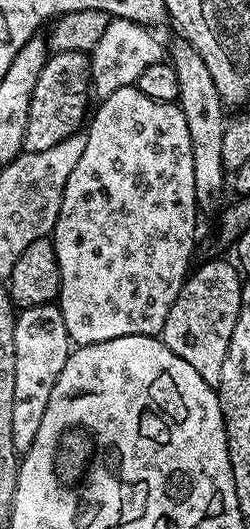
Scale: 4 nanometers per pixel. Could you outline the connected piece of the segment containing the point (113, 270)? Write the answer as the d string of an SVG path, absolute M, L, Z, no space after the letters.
M128 85L114 94L105 97L95 115L92 114L87 125L87 146L79 159L78 166L71 171L64 188L63 203L60 204L59 219L51 234L51 242L60 269L60 289L57 304L62 311L63 321L70 340L78 346L106 342L107 339L126 337L127 335L147 334L158 336L164 327L167 315L176 301L187 279L191 266L193 248L197 245L197 217L199 206L195 199L194 159L191 152L190 131L187 121L178 104L162 103L147 97L136 86Z

